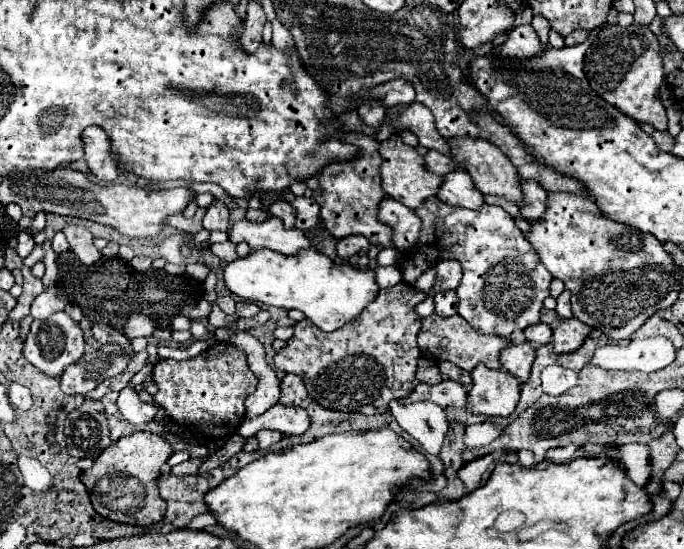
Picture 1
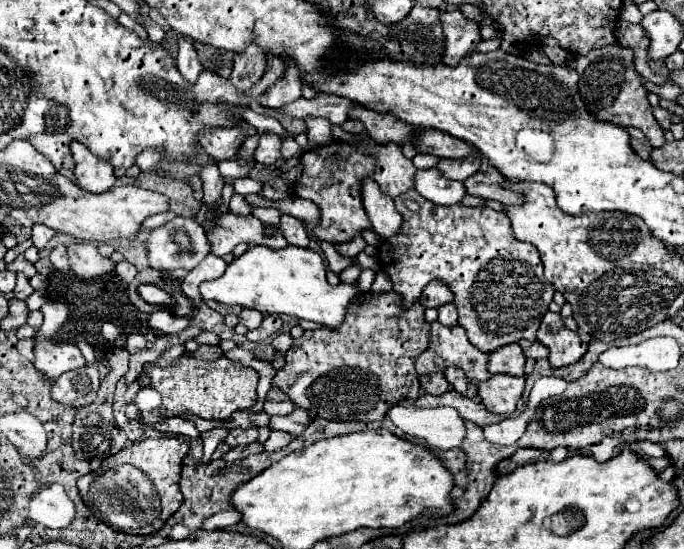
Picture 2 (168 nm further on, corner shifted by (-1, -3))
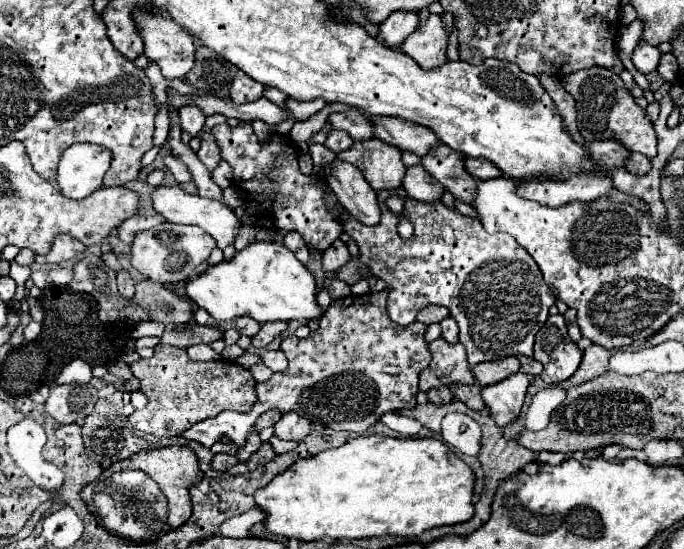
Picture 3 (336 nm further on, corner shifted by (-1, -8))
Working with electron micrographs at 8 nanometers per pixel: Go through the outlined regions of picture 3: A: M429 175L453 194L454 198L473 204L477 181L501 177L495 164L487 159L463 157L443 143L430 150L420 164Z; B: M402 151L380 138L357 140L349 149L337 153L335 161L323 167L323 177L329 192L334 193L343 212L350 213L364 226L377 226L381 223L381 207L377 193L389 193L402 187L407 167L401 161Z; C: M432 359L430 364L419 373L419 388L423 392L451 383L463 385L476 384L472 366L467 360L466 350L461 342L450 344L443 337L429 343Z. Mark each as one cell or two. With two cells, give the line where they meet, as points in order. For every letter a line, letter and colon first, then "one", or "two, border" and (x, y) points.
A: two, border (464, 157), (464, 168), (478, 180)
B: two, border (336, 159), (352, 163), (377, 192)
C: one

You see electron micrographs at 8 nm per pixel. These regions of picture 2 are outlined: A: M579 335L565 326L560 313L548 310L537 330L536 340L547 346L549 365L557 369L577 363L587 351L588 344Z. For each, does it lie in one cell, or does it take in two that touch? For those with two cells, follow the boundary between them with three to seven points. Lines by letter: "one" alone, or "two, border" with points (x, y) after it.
A: one

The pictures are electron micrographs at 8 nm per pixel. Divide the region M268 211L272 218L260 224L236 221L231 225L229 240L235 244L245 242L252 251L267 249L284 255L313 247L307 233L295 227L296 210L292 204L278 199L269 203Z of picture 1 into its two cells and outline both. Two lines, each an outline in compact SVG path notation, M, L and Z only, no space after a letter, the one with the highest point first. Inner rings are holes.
M275 200L275 202L269 203L268 211L271 215L278 217L282 220L286 228L294 228L296 221L296 210L292 204L289 204L285 200Z
M272 215L272 218L252 224L248 220L239 220L231 225L229 240L235 244L245 242L252 251L274 250L284 255L293 255L301 250L313 247L307 233L299 228L286 228L282 220Z

